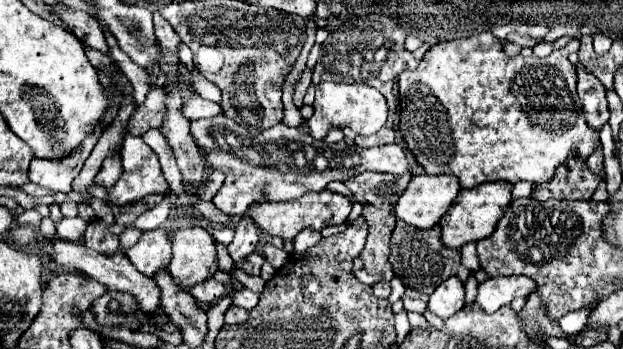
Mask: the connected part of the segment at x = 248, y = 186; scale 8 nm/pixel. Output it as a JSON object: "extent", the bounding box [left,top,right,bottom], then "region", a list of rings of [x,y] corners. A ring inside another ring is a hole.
{"extent":[192,116,408,214],"region":[[[226,116],[194,120],[192,136],[200,144],[206,154],[206,160],[212,168],[222,170],[228,178],[220,192],[212,198],[212,204],[228,214],[244,214],[246,208],[260,196],[260,188],[268,184],[270,200],[292,200],[300,198],[306,192],[320,192],[332,180],[346,180],[360,172],[408,172],[406,152],[398,144],[386,144],[380,148],[360,148],[356,144],[338,142],[338,144],[316,144],[312,136],[308,136],[302,126],[290,128],[286,124],[278,124],[270,128],[270,132],[262,132],[262,136],[252,136],[248,130],[238,126],[234,120]]]}

